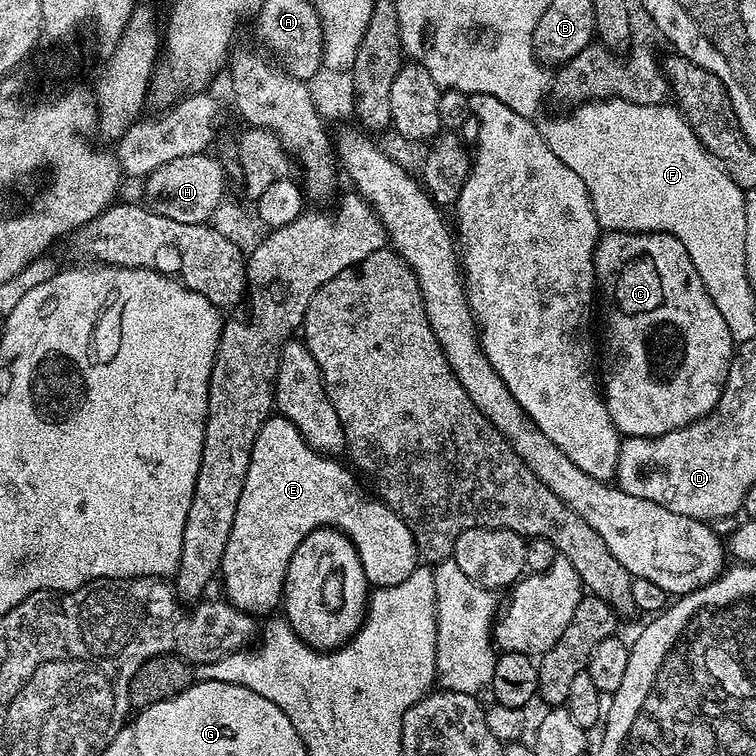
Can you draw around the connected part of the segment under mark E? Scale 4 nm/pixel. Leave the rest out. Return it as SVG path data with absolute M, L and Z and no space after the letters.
M273 414L269 416L268 419L265 420L261 428L258 430L258 438L254 442L254 446L252 447L252 453L250 454L250 466L246 470L246 482L242 486L242 498L238 498L238 506L234 510L234 522L232 523L232 529L230 530L230 538L226 538L226 550L222 554L222 562L220 563L220 571L218 573L219 579L221 581L224 579L225 594L223 593L223 595L226 597L227 603L231 604L232 607L236 609L236 611L247 612L248 615L253 618L261 618L260 616L264 615L265 615L264 617L267 617L269 614L272 614L272 613L267 614L267 612L272 612L275 610L275 608L277 611L277 609L279 609L282 604L282 597L284 594L284 575L286 574L286 570L290 566L290 558L294 554L294 550L298 550L298 546L309 536L309 534L311 534L311 532L316 531L317 528L323 528L325 526L335 526L337 529L339 529L339 531L343 532L344 535L347 536L348 541L350 541L350 543L352 543L352 545L356 547L356 553L358 554L358 558L362 562L362 570L364 571L364 576L366 579L368 579L368 583L369 585L371 585L373 589L385 588L386 586L398 586L398 582L404 582L406 578L410 578L410 574L414 574L414 570L418 566L418 553L416 551L416 543L414 542L414 538L410 534L410 530L406 526L406 522L402 522L402 518L398 518L398 514L394 510L390 510L383 500L377 498L375 495L372 494L369 494L369 496L367 496L367 494L364 493L363 486L360 485L359 482L356 481L354 477L352 477L353 469L351 467L348 467L349 469L343 468L343 466L339 464L340 462L341 461L339 459L329 458L327 455L315 452L315 450L311 448L311 446L309 446L309 444L307 444L307 442L301 438L299 430L295 426L293 426L293 424L291 424L287 420L287 418L285 418L282 415Z

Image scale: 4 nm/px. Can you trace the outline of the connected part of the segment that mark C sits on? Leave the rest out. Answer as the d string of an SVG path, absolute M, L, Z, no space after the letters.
M612 234L609 237L604 253L594 260L595 271L596 268L604 272L607 268L621 267L612 280L612 289L608 292L612 301L604 316L604 360L608 363L604 380L602 376L604 406L621 437L651 438L670 434L702 419L716 407L728 366L732 363L734 341L723 323L715 324L710 317L696 313L686 260L677 240L665 234Z

